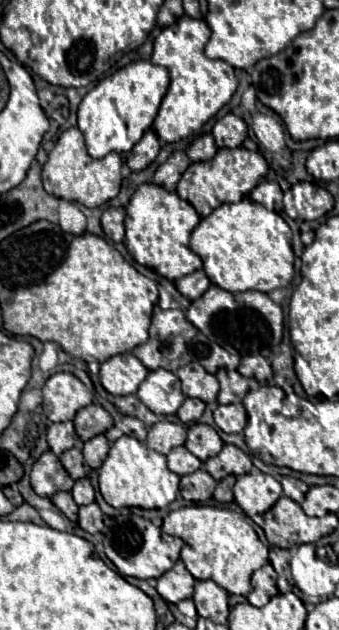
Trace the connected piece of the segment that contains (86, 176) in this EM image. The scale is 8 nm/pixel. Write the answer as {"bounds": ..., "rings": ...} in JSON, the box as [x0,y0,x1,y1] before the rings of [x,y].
{"bounds":[42,128,122,208],"rings":[[[68,128],[66,132],[62,132],[56,146],[48,154],[48,160],[42,168],[42,182],[44,190],[56,198],[74,200],[84,204],[86,208],[96,208],[112,200],[120,192],[120,182],[122,182],[120,168],[122,168],[122,158],[118,152],[110,152],[102,160],[94,160],[86,152],[82,132],[78,128]]]}

